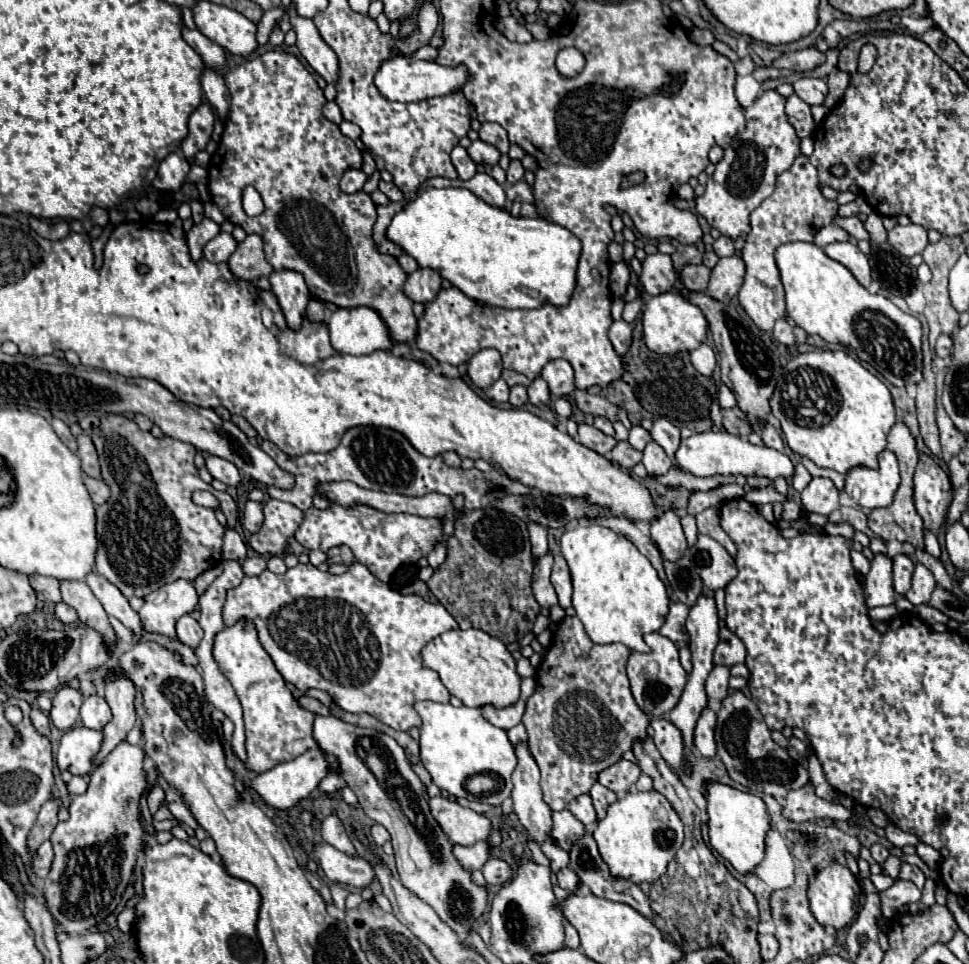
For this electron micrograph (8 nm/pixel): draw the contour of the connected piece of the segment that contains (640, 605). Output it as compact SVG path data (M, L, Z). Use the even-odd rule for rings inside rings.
M587 524L587 526L565 530L565 534L561 536L561 554L567 560L573 580L573 608L579 620L583 622L589 638L595 644L619 642L635 652L649 652L649 646L645 644L643 636L649 632L657 632L665 622L665 616L669 612L669 596L655 568L637 550L637 546L629 542L623 534L617 534L603 526Z

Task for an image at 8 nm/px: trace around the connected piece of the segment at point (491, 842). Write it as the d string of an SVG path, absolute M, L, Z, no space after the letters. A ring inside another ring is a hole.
M495 830L489 840L485 842L477 842L475 846L453 846L453 854L455 858L461 862L463 868L467 870L481 870L483 864L489 858L489 850L491 846L499 846L501 844L501 830Z

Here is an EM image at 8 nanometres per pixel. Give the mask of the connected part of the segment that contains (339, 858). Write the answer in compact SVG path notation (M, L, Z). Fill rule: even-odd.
M323 842L313 846L313 854L319 860L325 876L333 882L347 884L353 888L367 888L375 880L373 864L361 856L347 856L335 846Z

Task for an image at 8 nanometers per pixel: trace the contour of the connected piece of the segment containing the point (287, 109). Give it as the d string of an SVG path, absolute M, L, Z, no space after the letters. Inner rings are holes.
M269 50L227 72L225 86L231 94L229 118L225 122L219 148L207 166L213 204L229 222L241 226L247 234L257 234L263 238L265 260L269 260L273 270L301 272L311 298L331 302L339 308L373 308L385 322L393 342L413 342L417 318L413 316L413 302L403 292L407 274L393 256L379 254L373 244L371 228L377 218L377 214L371 214L373 202L369 198L341 198L339 178L349 168L361 170L363 154L357 150L353 140L341 134L337 124L325 120L321 108L327 100L323 90L317 86L315 76L299 62L297 56L283 50ZM245 186L253 186L261 194L265 204L261 216L249 218L243 212L241 196ZM323 208L331 214L323 214Z

